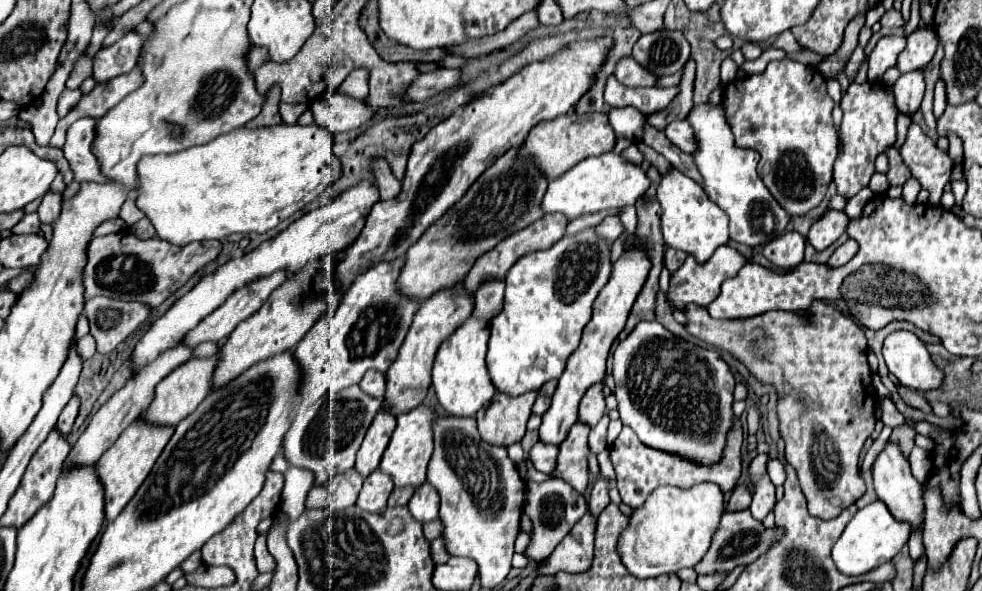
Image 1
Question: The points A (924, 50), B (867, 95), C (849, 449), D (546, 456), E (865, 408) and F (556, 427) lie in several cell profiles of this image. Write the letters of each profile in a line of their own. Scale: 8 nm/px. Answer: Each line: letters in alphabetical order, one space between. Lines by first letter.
A
B
C E
D
F

